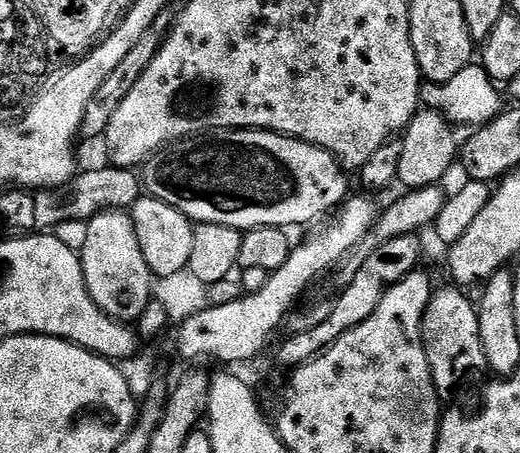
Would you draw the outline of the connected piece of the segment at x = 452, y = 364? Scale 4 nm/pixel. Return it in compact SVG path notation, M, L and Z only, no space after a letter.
M438 286L434 290L421 318L421 346L427 355L433 384L441 397L453 395L460 387L469 387L472 383L480 384L486 378L484 375L487 375L483 343L479 341L479 317L474 300L469 300L465 296L468 294L460 286L448 286Z

